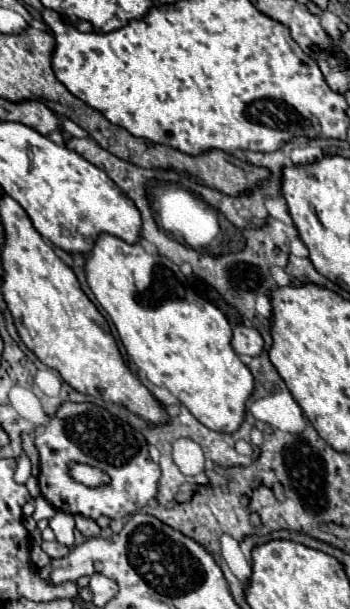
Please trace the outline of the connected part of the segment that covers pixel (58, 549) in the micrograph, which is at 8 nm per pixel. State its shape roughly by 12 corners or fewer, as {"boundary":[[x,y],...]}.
{"boundary":[[43,542],[51,558],[65,558],[69,548],[59,542]]}

